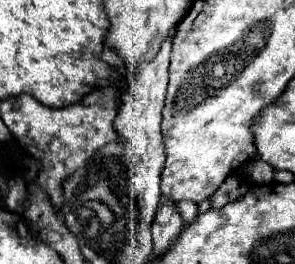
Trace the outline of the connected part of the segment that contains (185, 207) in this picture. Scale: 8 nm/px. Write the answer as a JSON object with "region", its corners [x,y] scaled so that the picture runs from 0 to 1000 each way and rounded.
{"region":[[[607,765],[593,788],[614,811],[627,848],[647,848],[668,826],[668,773],[661,765]]]}

